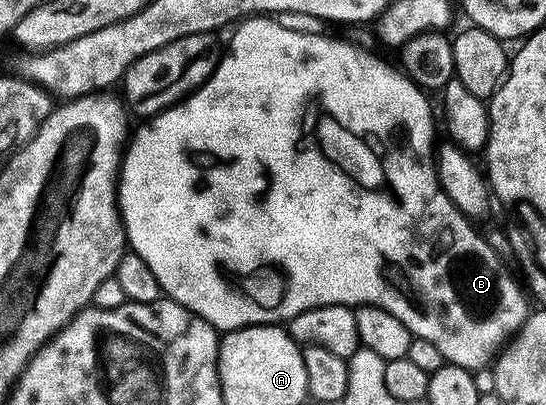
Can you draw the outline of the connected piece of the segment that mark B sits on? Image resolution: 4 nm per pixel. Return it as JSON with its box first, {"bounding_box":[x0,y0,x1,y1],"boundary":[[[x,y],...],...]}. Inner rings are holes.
{"bounding_box":[118,16,530,371],"boundary":[[[253,16],[243,19],[231,31],[231,33],[233,32],[232,39],[226,42],[226,49],[223,51],[221,60],[216,65],[213,74],[199,88],[193,90],[187,98],[181,98],[175,106],[169,106],[160,114],[141,121],[144,123],[137,130],[135,127],[134,133],[126,146],[126,153],[122,159],[118,179],[120,217],[124,223],[126,242],[131,253],[142,256],[146,260],[146,264],[150,264],[150,270],[154,272],[161,291],[171,301],[182,304],[187,310],[194,312],[200,318],[204,318],[220,332],[241,330],[244,326],[284,324],[287,323],[289,318],[298,316],[298,312],[306,312],[310,308],[318,308],[319,306],[350,306],[353,308],[377,306],[378,308],[386,308],[386,312],[390,312],[390,316],[398,316],[398,320],[402,320],[402,324],[406,324],[406,328],[410,328],[410,332],[415,337],[430,340],[430,344],[435,344],[442,351],[445,363],[461,366],[471,371],[489,365],[497,357],[501,347],[515,335],[521,324],[526,321],[530,313],[530,307],[524,300],[519,286],[512,280],[507,268],[500,263],[503,262],[501,255],[497,254],[496,249],[492,247],[483,233],[479,234],[472,227],[475,225],[465,218],[463,212],[453,204],[450,196],[440,186],[440,178],[436,174],[436,162],[434,161],[434,146],[432,150],[432,141],[436,138],[436,126],[432,123],[432,106],[428,103],[429,95],[417,86],[404,73],[403,69],[397,68],[395,65],[392,67],[390,63],[383,62],[378,55],[371,54],[370,51],[363,50],[362,47],[355,46],[352,42],[343,42],[340,38],[327,38],[324,34],[303,34],[300,30],[287,30],[280,22],[283,21],[272,16]]]}

